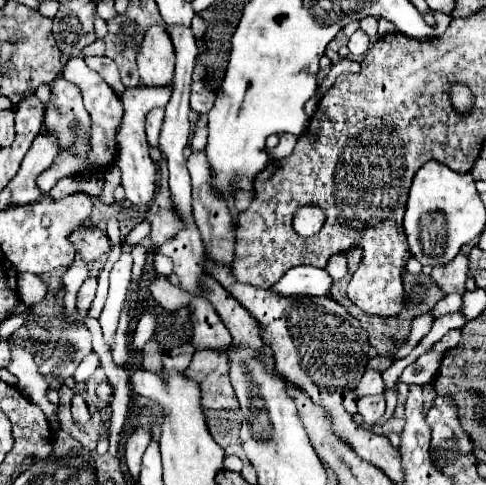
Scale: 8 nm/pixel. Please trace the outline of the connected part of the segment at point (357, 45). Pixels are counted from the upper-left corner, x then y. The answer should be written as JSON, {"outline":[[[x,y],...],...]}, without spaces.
{"outline":[[[357,29],[357,31],[351,35],[351,39],[349,39],[349,51],[351,51],[355,57],[365,55],[365,51],[369,49],[369,45],[371,45],[371,41],[369,41],[369,37],[367,37],[361,29]]]}

